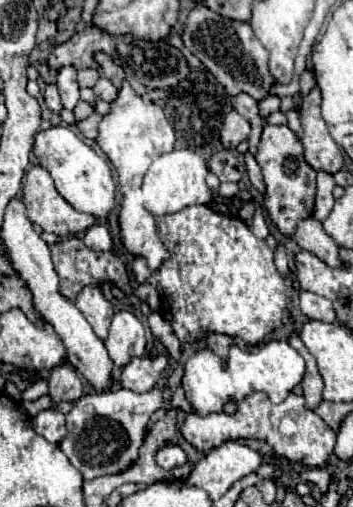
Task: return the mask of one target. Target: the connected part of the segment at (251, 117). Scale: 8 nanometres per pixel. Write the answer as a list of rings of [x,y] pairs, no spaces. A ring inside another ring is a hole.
[[[240,93],[236,99],[234,99],[234,109],[244,115],[250,125],[252,125],[252,133],[250,133],[250,139],[248,139],[248,145],[250,145],[250,153],[256,155],[258,151],[258,143],[260,143],[260,133],[262,133],[262,121],[260,121],[260,115],[258,115],[258,101],[254,101],[250,95],[246,93]]]

